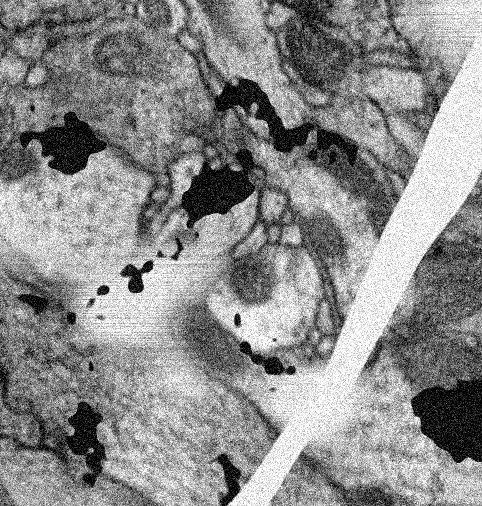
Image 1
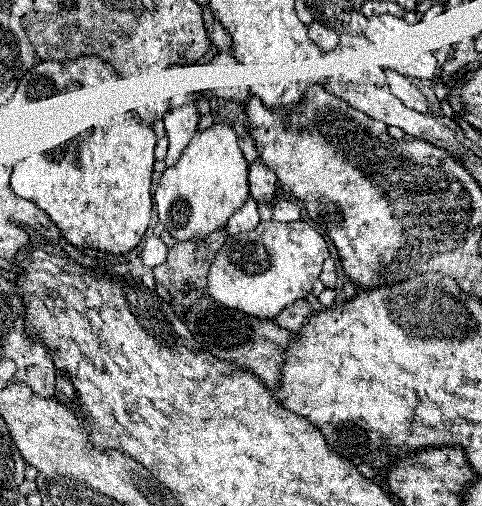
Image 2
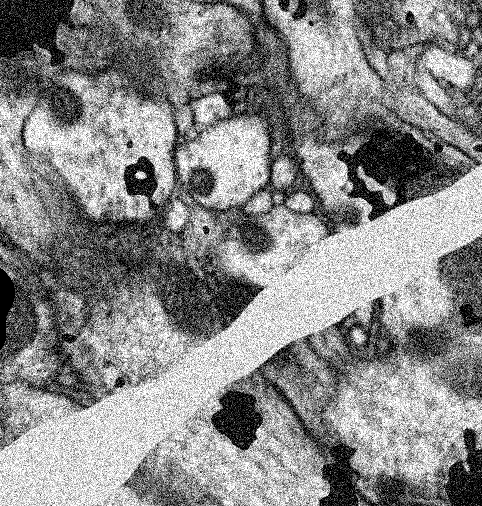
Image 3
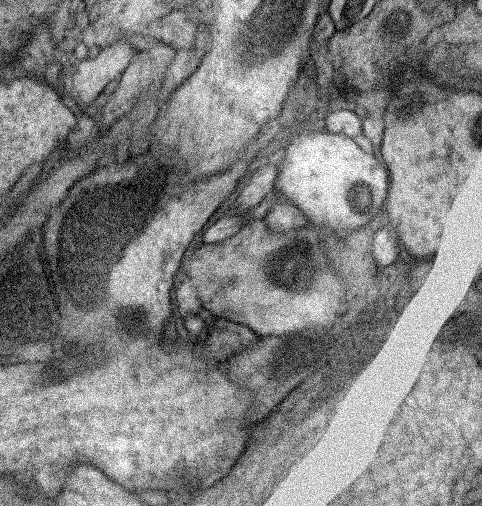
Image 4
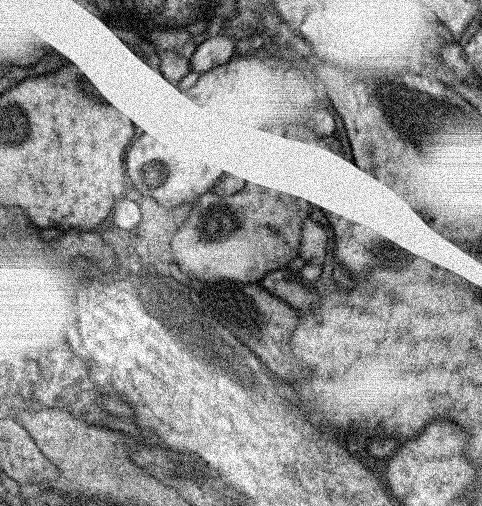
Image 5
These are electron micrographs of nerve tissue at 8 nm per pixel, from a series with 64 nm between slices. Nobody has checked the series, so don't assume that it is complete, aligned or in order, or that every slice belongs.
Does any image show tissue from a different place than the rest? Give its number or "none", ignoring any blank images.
none

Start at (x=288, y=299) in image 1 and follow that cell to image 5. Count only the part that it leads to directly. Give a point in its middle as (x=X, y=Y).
(x=236, y=239)

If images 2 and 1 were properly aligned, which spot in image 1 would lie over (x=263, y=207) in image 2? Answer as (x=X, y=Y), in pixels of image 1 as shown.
(x=270, y=230)

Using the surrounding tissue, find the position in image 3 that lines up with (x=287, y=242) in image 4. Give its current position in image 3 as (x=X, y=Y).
(x=255, y=223)

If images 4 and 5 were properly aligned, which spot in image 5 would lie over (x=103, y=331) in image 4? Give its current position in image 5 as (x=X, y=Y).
(x=450, y=230)

